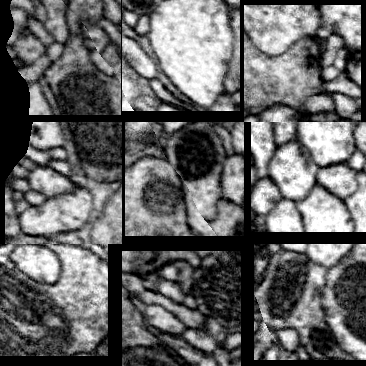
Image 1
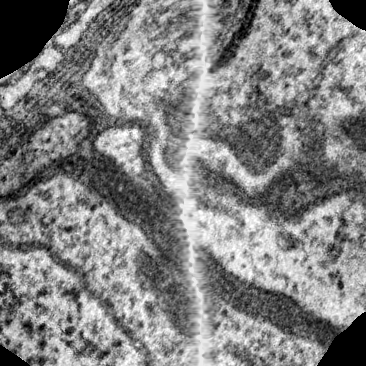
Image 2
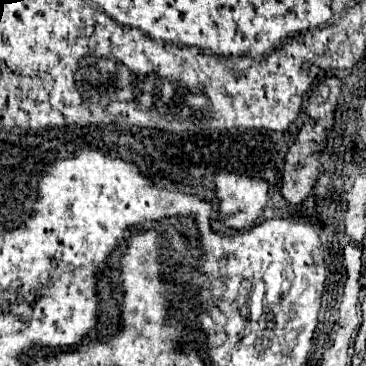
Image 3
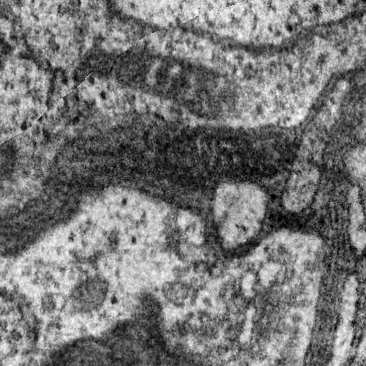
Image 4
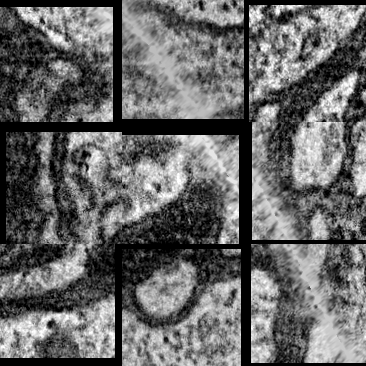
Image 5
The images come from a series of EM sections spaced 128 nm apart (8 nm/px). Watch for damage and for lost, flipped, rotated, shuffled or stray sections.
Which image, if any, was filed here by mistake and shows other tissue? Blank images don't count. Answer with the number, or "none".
1

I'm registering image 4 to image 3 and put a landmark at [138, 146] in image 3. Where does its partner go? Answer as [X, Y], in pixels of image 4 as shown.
[156, 135]

